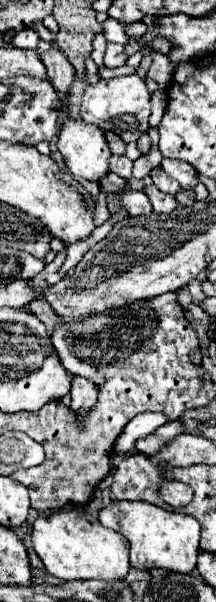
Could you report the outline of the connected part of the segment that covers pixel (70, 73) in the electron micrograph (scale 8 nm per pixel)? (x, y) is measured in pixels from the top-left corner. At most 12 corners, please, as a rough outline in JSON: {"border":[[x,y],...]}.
{"border":[[58,44],[40,54],[52,86],[64,100],[76,72]]}

